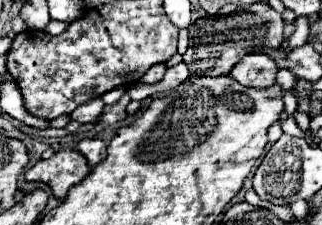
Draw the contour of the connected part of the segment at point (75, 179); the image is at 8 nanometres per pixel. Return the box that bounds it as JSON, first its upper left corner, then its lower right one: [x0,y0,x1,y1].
[24,150,90,200]

